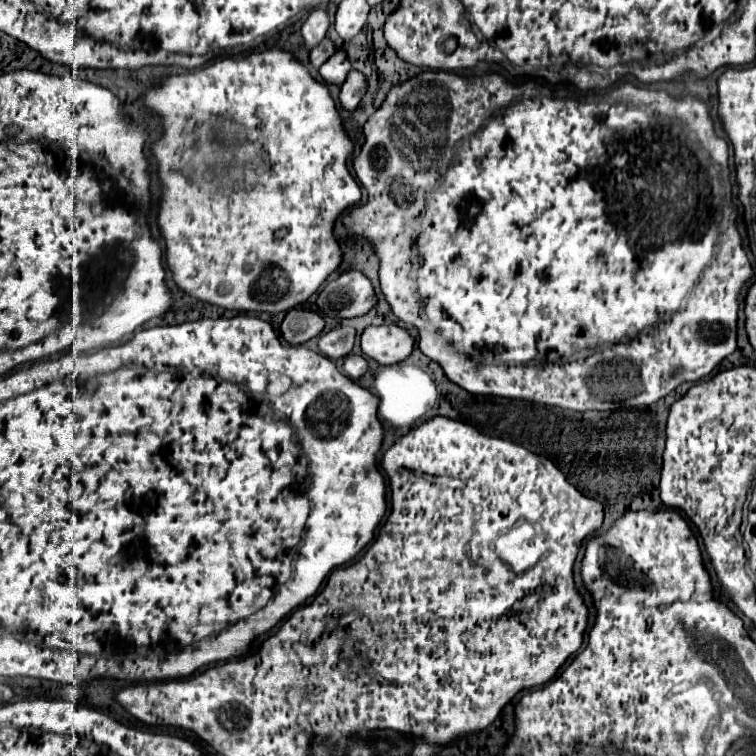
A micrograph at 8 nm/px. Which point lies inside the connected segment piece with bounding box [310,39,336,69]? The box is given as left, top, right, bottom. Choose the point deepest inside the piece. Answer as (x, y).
(320, 53)

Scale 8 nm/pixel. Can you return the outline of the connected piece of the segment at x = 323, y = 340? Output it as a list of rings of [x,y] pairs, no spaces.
[[[352,327],[332,329],[318,339],[318,349],[328,359],[342,359],[350,353],[350,349],[354,345],[354,335],[356,335],[356,331]]]

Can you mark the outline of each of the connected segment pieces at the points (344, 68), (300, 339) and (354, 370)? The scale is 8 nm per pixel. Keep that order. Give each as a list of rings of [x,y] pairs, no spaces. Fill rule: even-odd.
[[[336,51],[318,71],[322,75],[322,79],[330,85],[342,85],[350,73],[350,61],[346,59],[344,51]]]
[[[290,309],[282,321],[282,335],[290,345],[302,345],[324,329],[324,319],[306,309]]]
[[[348,355],[348,357],[344,359],[342,369],[344,369],[344,375],[346,375],[346,377],[350,377],[350,379],[360,379],[360,377],[366,373],[368,363],[366,363],[366,359],[364,359],[362,355]]]

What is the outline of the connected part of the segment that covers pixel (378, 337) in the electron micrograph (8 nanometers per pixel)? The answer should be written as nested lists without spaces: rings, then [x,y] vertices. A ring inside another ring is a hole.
[[[394,323],[366,327],[360,337],[362,353],[380,365],[394,365],[404,361],[412,353],[412,345],[412,335]]]

